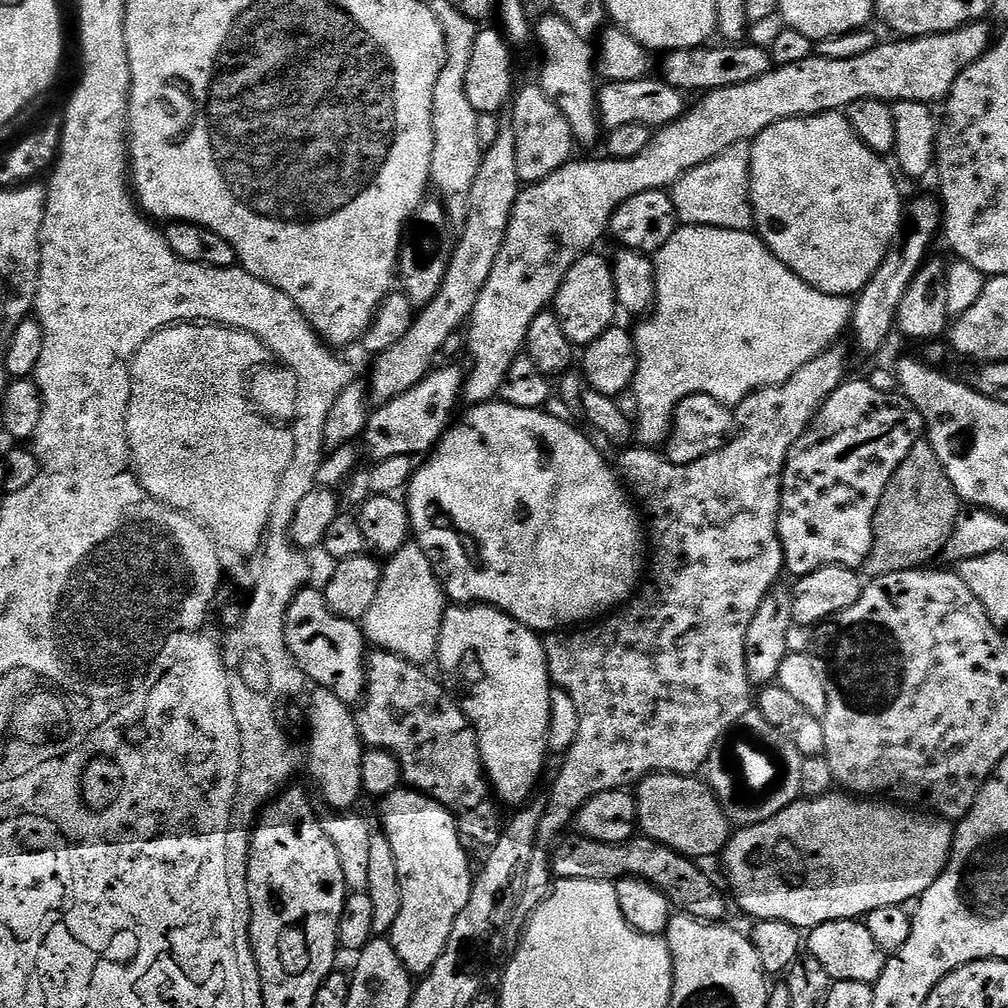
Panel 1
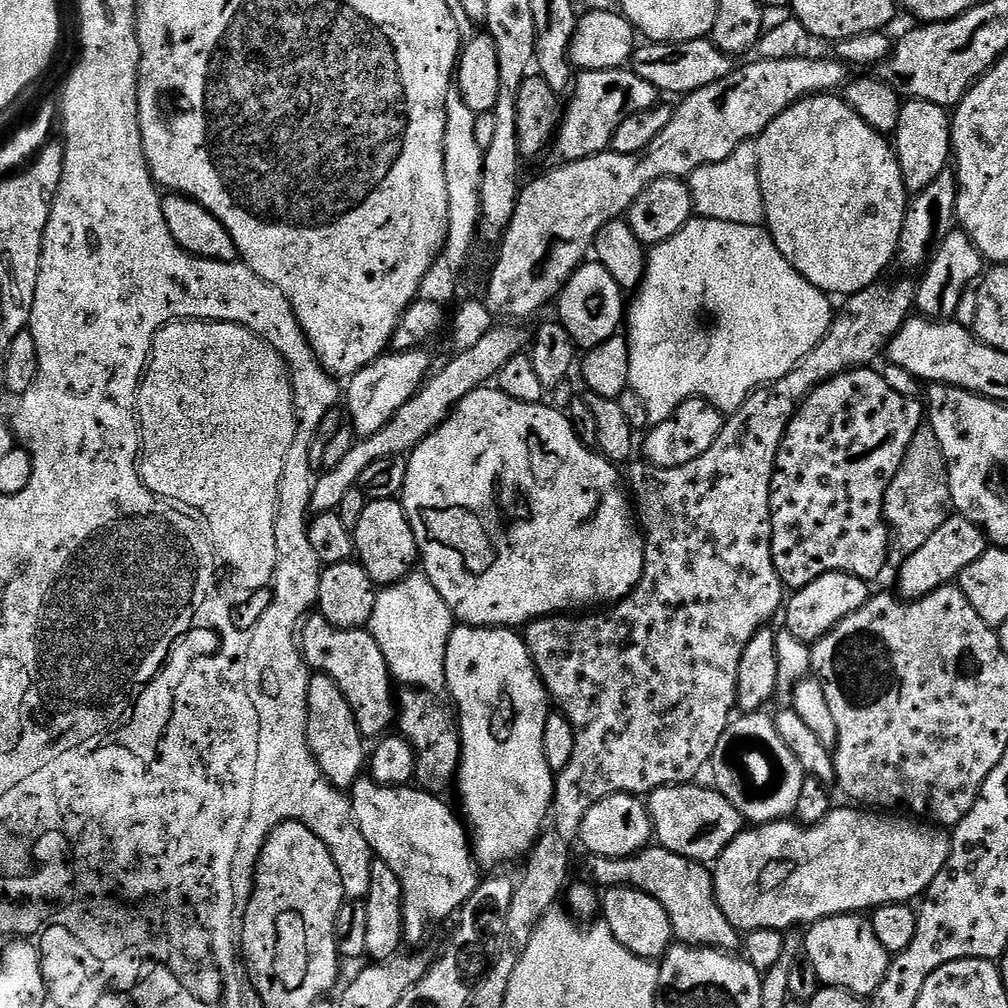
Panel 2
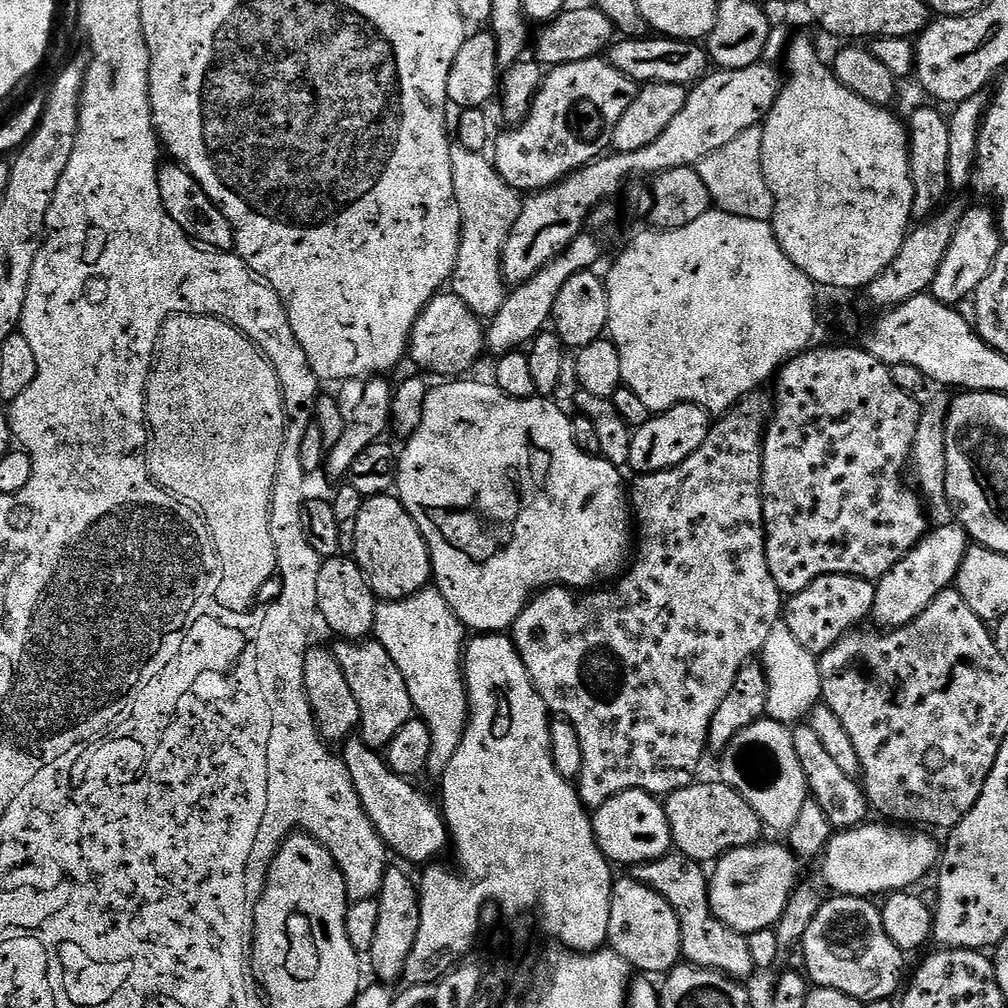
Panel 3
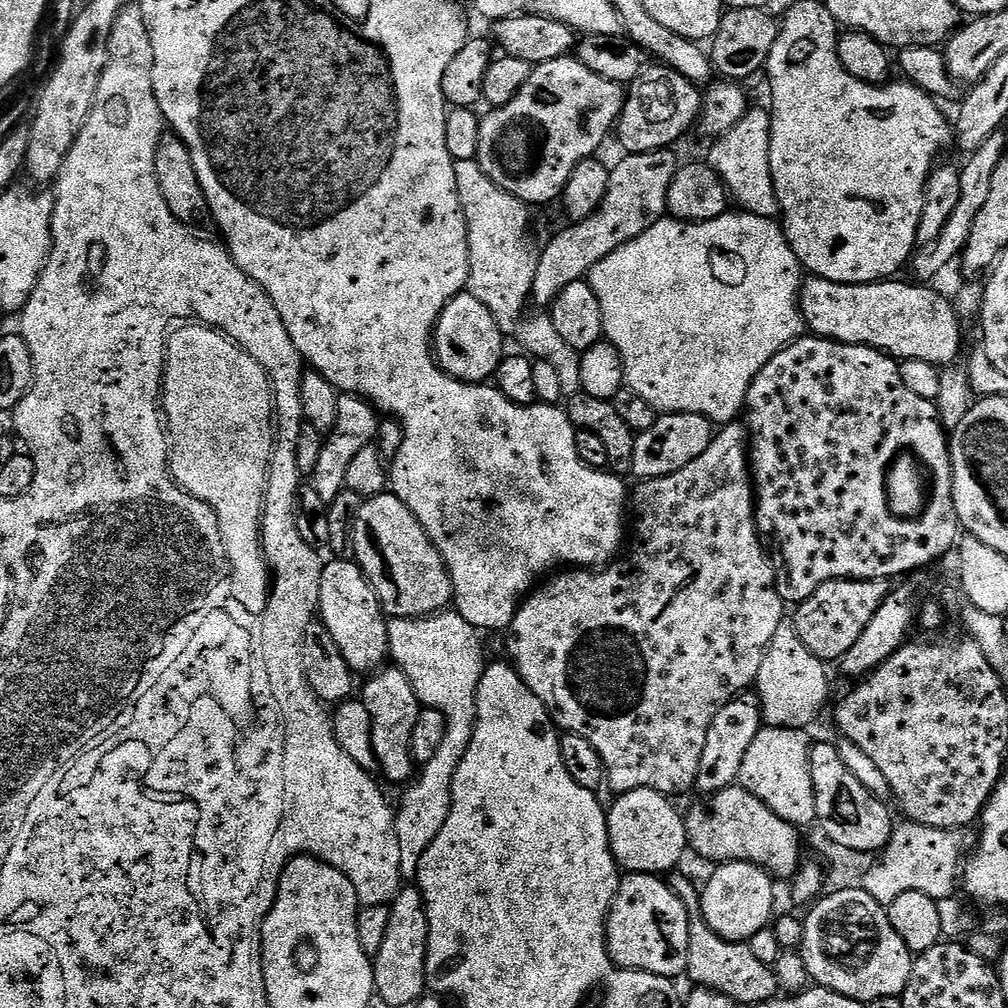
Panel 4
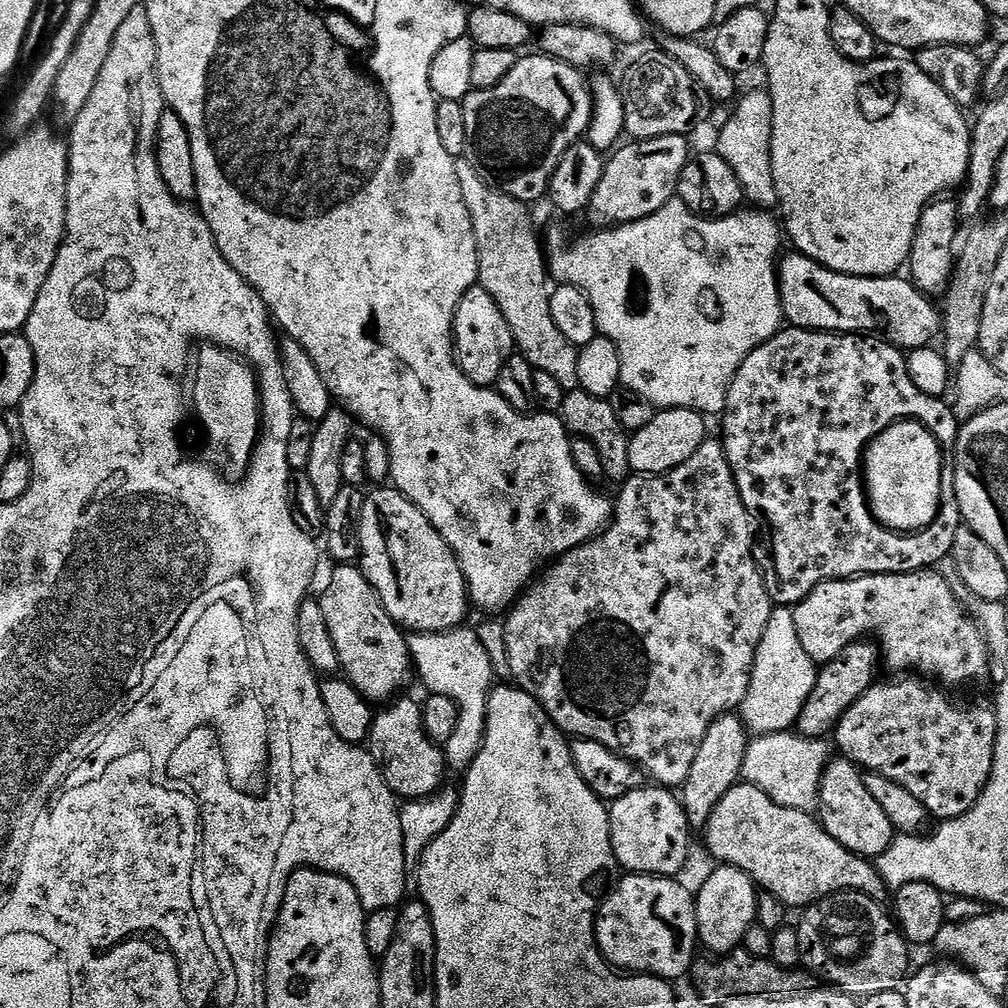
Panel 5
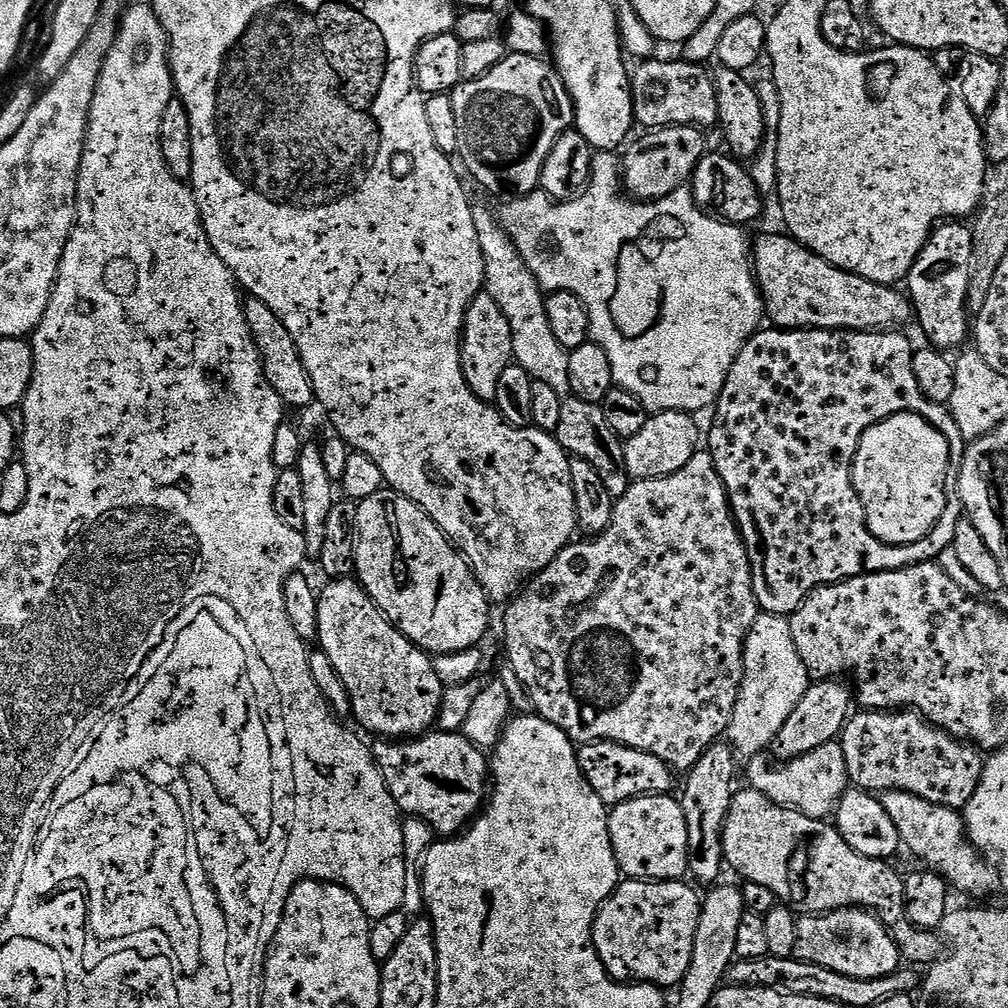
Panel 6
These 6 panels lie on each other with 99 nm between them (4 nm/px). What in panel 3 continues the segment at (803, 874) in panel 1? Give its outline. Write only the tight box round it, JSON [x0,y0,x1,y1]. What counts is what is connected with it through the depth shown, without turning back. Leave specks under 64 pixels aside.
[708,822,942,932]

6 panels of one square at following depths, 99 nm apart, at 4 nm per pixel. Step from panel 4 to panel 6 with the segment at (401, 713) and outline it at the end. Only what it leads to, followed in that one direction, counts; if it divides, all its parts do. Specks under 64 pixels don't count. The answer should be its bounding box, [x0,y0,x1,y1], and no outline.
[374,730,490,838]

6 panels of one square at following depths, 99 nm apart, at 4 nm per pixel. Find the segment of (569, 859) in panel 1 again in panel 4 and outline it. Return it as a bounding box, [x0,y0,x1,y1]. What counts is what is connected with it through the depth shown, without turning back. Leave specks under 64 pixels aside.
[667,870,778,1006]

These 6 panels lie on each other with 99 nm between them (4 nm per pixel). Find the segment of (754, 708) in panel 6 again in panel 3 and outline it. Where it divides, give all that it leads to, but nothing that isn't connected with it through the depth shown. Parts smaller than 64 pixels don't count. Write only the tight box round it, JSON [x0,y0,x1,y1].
[762,622,822,726]

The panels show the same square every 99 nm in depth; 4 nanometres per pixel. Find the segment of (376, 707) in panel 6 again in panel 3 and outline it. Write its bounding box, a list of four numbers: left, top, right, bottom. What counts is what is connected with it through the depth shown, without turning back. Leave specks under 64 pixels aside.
[316,555,378,642]

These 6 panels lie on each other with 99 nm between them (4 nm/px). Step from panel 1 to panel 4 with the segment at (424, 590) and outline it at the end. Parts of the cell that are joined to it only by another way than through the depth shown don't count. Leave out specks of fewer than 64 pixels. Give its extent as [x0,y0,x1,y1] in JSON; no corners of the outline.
[388,610,486,881]

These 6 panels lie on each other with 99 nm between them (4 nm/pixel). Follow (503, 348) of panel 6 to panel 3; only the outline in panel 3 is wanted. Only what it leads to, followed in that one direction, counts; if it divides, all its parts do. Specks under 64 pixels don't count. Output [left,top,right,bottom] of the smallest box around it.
[407,294,486,378]

